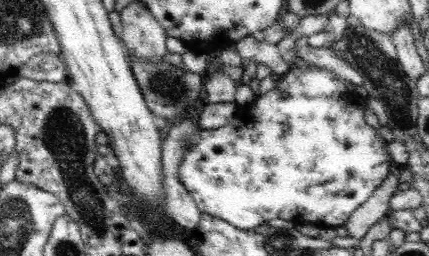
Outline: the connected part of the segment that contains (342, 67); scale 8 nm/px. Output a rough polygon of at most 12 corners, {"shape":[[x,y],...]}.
{"shape":[[323,46],[294,47],[302,61],[329,70],[354,85],[364,75]]}

